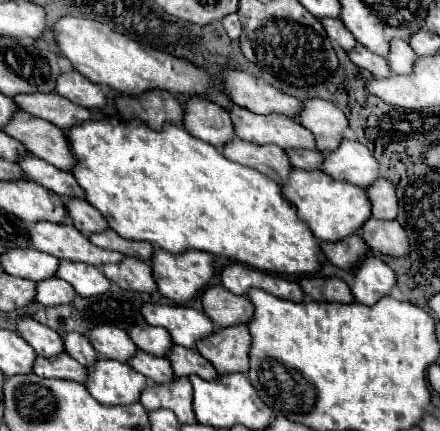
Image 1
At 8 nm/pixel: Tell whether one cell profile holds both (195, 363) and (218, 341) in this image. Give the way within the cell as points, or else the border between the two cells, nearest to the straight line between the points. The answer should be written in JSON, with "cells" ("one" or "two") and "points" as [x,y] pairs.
{"cells":"two","points":[[195,348],[202,354],[202,357],[205,357],[210,363],[212,363],[212,365],[214,365],[219,375]]}

